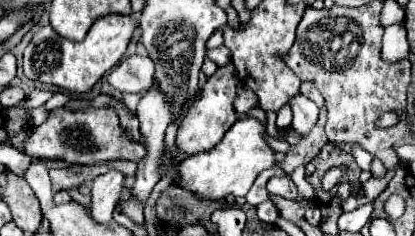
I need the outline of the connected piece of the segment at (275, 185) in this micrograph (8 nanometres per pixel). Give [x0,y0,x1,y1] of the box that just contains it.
[267,177,298,200]

